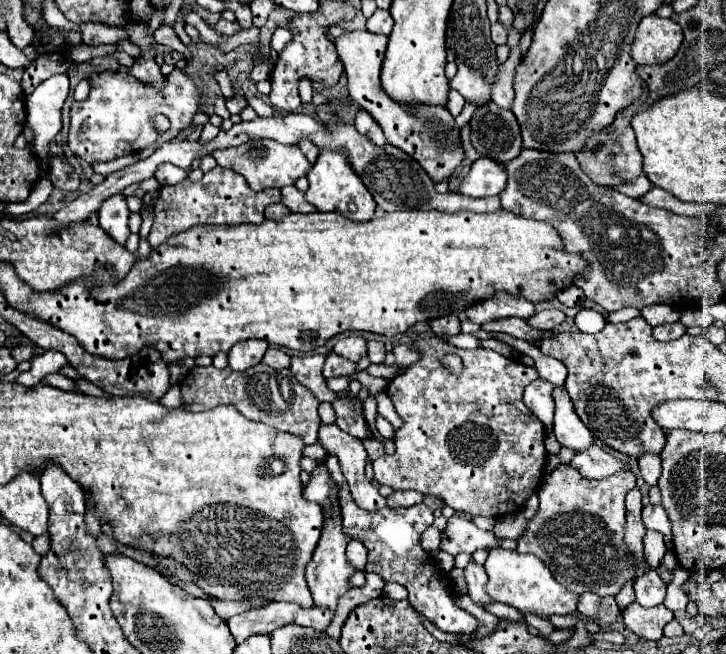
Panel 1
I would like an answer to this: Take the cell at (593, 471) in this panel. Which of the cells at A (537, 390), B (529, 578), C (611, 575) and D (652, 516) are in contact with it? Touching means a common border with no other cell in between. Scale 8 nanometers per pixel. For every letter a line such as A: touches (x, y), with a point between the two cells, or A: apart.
A: apart
B: apart
C: touches (592, 479)
D: apart

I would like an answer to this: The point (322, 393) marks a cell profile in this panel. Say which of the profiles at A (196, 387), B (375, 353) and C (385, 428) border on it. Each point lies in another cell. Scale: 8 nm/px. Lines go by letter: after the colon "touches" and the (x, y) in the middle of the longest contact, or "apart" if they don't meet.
A: touches (304, 386)
B: apart
C: apart

